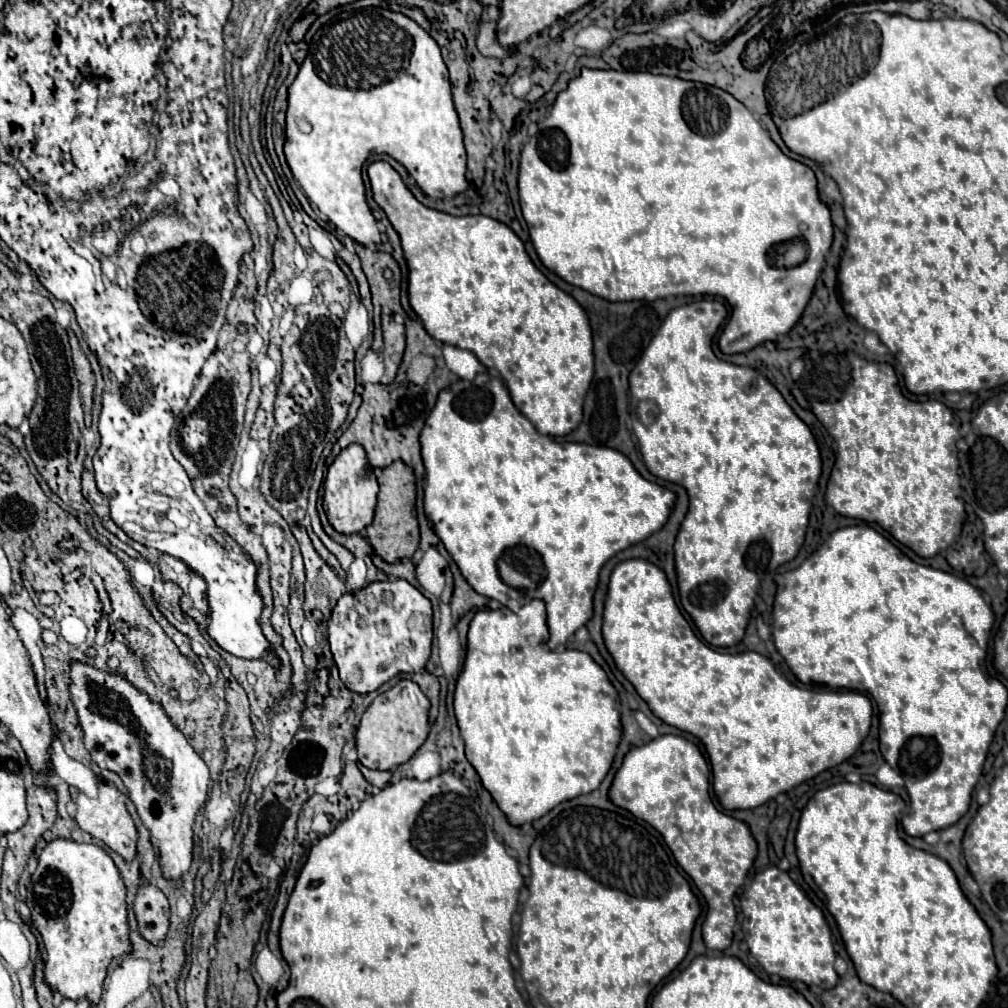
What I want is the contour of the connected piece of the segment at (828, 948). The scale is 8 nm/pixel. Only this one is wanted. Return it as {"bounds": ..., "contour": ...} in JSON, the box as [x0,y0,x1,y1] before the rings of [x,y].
{"bounds":[741,866,839,990],"contour":[[[773,866],[755,874],[751,886],[741,896],[741,908],[745,914],[741,924],[745,942],[767,974],[801,980],[807,986],[819,986],[821,990],[835,988],[839,976],[833,966],[835,950],[831,930],[823,912],[793,884],[787,872]]]}

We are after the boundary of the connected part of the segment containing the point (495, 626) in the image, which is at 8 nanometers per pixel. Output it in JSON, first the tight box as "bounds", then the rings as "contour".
{"bounds":[455,600,621,826],"contour":[[[531,600],[527,606],[521,608],[521,614],[511,612],[509,608],[499,608],[499,610],[481,610],[475,614],[469,626],[469,636],[467,636],[467,658],[463,664],[463,670],[457,678],[457,688],[455,688],[455,716],[457,724],[461,730],[461,736],[465,740],[465,754],[469,762],[475,766],[483,786],[491,792],[493,800],[497,806],[505,812],[509,822],[513,826],[521,826],[525,822],[533,822],[541,816],[545,816],[549,810],[553,810],[557,804],[577,798],[581,794],[589,794],[599,788],[607,772],[611,770],[619,740],[621,740],[621,714],[617,708],[619,694],[615,686],[609,682],[605,670],[587,654],[581,650],[563,650],[563,652],[553,652],[547,648],[549,632],[547,632],[547,622],[545,622],[545,604],[543,600]]]}

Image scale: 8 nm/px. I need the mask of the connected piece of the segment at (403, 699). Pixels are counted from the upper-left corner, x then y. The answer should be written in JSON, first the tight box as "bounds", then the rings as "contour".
{"bounds":[357,680,429,770],"contour":[[[399,680],[391,690],[379,694],[357,728],[359,762],[371,770],[393,770],[407,762],[429,734],[429,708],[429,698],[411,680]]]}

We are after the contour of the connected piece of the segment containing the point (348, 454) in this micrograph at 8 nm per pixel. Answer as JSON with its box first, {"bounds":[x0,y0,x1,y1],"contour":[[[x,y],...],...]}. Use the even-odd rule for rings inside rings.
{"bounds":[323,444,377,534],"contour":[[[349,444],[329,466],[323,492],[323,508],[331,526],[341,534],[357,534],[373,522],[377,504],[377,478],[367,462],[367,454],[361,444]]]}

